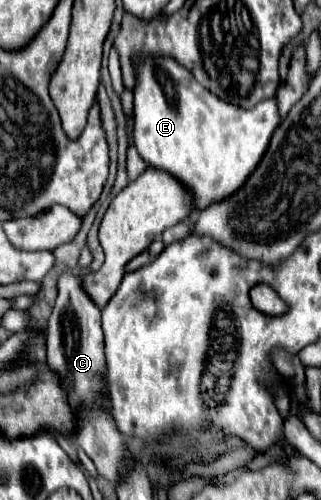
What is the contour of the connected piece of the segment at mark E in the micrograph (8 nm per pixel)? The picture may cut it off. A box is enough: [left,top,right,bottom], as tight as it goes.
[133,57,281,211]

